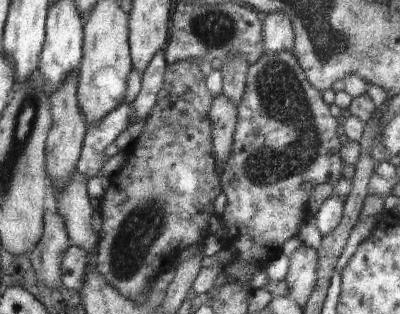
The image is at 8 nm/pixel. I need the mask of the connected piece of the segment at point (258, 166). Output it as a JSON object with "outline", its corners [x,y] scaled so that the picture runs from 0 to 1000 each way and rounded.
{"outline":[[[730,159],[660,169],[618,223],[613,290],[593,331],[593,392],[578,494],[538,541],[568,631],[560,682],[550,685],[570,726],[570,739],[555,752],[558,790],[575,787],[593,809],[588,828],[560,857],[575,873],[568,901],[588,898],[628,927],[628,857],[618,854],[625,834],[655,828],[670,803],[700,790],[720,758],[748,739],[780,599],[813,580],[840,586],[845,567],[855,567],[850,554],[863,522],[855,522],[845,490],[855,452],[845,452],[845,420],[835,414],[840,382],[810,331],[805,299],[790,299],[790,283],[765,252]]]}

